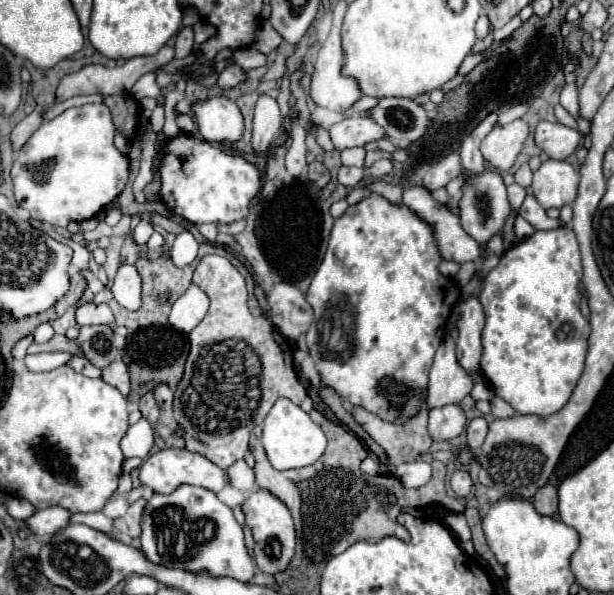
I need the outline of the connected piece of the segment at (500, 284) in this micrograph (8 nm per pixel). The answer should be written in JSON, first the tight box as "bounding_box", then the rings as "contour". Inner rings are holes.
{"bounding_box":[480,227,590,417],"contour":[[[570,227],[552,231],[536,231],[532,237],[510,247],[500,263],[484,279],[480,303],[486,313],[482,331],[482,373],[494,387],[494,393],[522,415],[548,417],[558,413],[570,399],[582,371],[590,337],[590,323],[580,313],[582,293],[578,283],[582,279],[580,249]]]}

